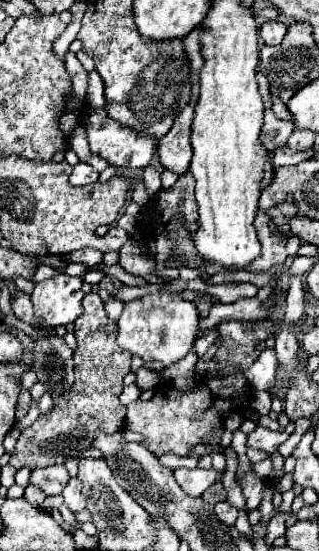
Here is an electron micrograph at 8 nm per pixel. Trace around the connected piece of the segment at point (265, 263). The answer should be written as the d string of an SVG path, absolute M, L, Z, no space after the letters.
M258 212L256 216L256 230L258 230L258 238L260 238L260 244L262 244L262 254L260 258L250 264L250 270L254 272L264 272L264 270L270 270L272 266L276 264L282 264L286 258L288 258L288 252L286 252L286 238L282 236L274 236L268 228L270 224L270 216L266 216L264 212Z

